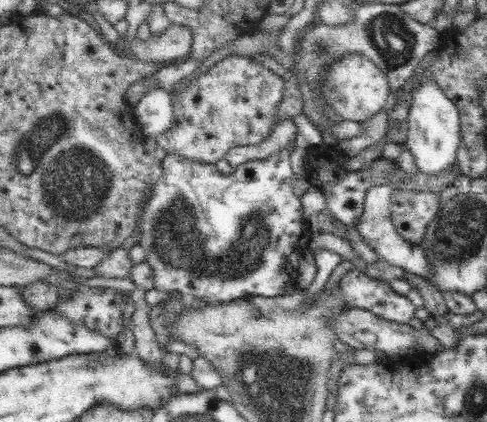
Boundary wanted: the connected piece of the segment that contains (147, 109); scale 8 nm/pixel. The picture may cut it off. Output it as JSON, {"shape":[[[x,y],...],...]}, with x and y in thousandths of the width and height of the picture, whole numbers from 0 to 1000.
{"shape":[[[318,206],[306,211],[273,254],[277,299],[302,325],[320,327],[343,313],[353,291],[349,218]]]}

